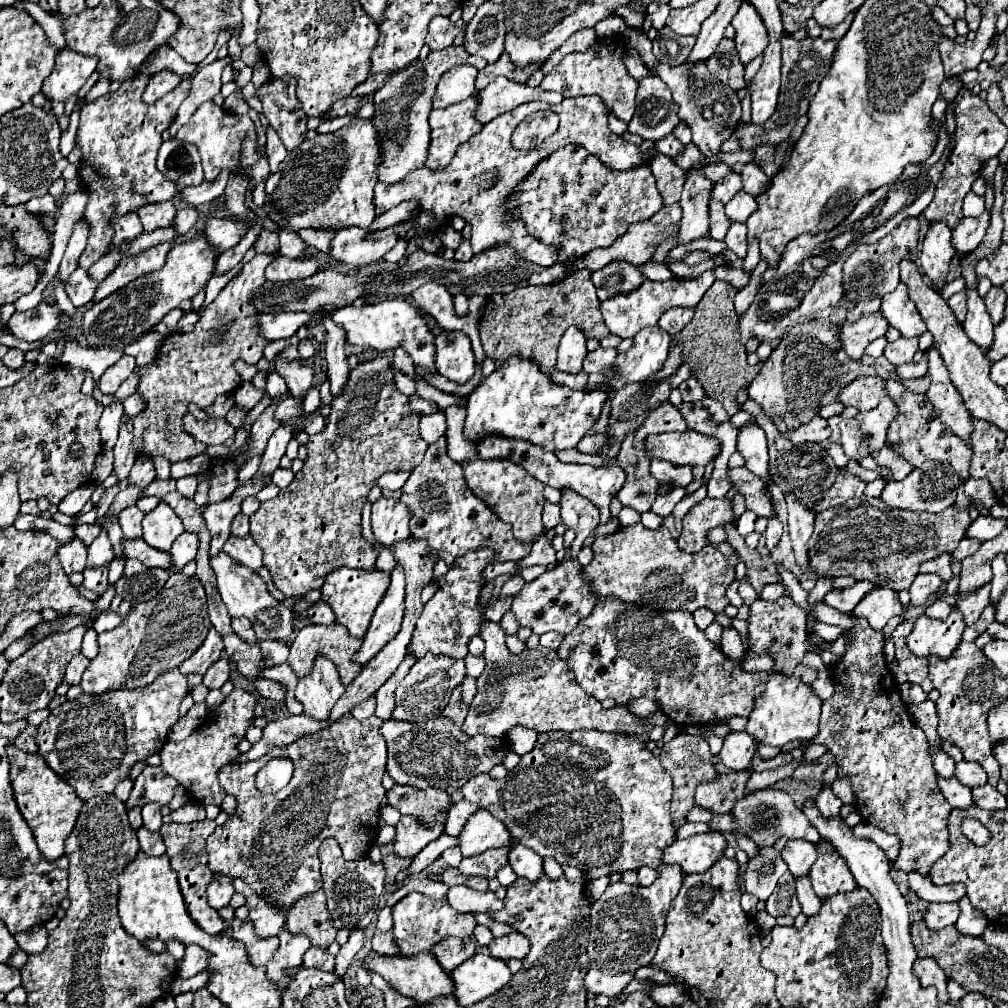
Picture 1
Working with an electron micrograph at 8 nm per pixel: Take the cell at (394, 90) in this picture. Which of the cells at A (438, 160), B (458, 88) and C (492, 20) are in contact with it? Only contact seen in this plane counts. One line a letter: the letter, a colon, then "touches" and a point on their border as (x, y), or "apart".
A: touches (429, 136)
B: touches (445, 72)
C: touches (473, 55)

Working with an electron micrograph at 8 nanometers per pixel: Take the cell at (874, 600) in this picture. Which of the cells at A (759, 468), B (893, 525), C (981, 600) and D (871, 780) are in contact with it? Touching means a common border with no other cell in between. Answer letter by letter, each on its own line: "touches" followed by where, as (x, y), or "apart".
A: apart
B: touches (889, 587)
C: apart
D: touches (868, 623)

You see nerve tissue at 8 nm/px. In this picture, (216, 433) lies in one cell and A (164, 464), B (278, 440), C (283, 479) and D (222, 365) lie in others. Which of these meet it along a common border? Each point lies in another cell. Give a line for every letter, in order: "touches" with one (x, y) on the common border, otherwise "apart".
A: apart
B: apart
C: apart
D: touches (191, 434)

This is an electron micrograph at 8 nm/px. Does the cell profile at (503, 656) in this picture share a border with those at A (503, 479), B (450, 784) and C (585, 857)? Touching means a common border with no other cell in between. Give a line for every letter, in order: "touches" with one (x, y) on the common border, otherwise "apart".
A: apart
B: touches (480, 734)
C: touches (582, 729)

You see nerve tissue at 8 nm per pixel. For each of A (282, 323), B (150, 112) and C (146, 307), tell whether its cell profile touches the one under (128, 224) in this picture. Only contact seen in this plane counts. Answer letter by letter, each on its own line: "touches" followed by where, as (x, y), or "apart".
A: apart
B: touches (114, 227)
C: apart

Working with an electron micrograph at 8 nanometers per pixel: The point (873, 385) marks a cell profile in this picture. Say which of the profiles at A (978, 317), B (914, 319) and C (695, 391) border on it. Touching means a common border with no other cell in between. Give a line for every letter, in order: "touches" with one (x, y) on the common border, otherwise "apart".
A: apart
B: apart
C: apart

